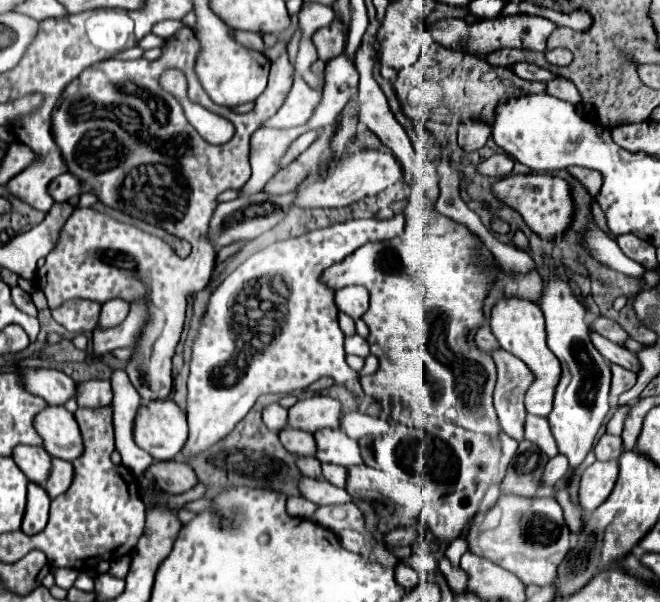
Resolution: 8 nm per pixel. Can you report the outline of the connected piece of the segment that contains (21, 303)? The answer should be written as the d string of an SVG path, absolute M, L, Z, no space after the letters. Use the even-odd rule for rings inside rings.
M12 287L12 301L16 307L20 307L20 311L36 317L36 307L34 307L30 295L26 291L22 291L20 287Z

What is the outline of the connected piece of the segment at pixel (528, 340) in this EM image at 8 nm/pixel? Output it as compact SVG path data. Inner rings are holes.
M516 297L502 299L492 309L492 317L490 317L488 323L490 323L492 333L498 339L500 347L504 351L510 351L518 359L522 359L526 363L526 367L530 371L534 371L534 383L526 391L526 399L524 399L526 411L532 413L532 415L548 417L548 413L552 411L552 399L554 399L554 391L556 391L556 379L560 379L560 361L546 347L544 315L542 315L540 307L536 303L532 303L532 301L526 301L526 299L516 299Z

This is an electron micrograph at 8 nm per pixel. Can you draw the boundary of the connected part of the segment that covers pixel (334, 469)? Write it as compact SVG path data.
M322 463L322 471L324 471L324 479L330 481L336 487L344 487L346 485L346 467L334 465L334 463Z

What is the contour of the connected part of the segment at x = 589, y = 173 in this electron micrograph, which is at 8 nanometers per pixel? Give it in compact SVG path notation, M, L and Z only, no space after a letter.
M568 167L568 173L572 177L576 177L578 181L582 181L586 185L588 193L592 197L596 197L596 193L602 187L602 175L598 171L592 171L592 169L586 169L586 167Z

